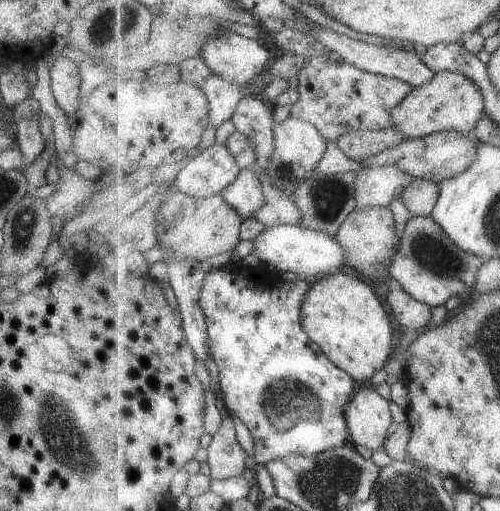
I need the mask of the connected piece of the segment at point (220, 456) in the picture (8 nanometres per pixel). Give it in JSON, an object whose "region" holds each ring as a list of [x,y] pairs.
{"region":[[[229,414],[222,420],[222,424],[213,434],[207,447],[207,462],[210,476],[217,480],[239,477],[247,468],[247,454],[237,442],[235,436],[235,422]]]}

